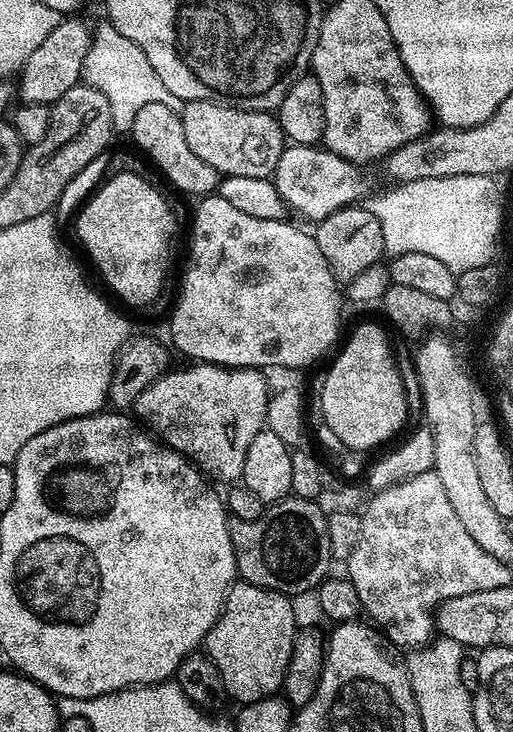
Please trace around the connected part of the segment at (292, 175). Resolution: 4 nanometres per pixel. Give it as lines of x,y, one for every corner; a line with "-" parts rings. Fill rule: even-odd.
292,144
285,147
274,173
274,183
285,205
311,222
319,222
339,208
355,205
368,188
365,169
351,160
310,144

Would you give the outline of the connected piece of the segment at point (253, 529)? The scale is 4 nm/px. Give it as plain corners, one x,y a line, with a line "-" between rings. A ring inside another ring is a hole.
287,495
283,500
277,500
275,504
265,507
264,515
258,517
257,520
237,520
233,519
228,525
230,530
230,538
232,539
232,545
234,546
234,554
236,555
236,571
239,579
246,584
253,584
254,586
262,586
263,588
269,588
275,592
280,592
282,595
289,598
297,598
303,592
311,593
313,590
319,588
320,583
325,580
329,575
330,569
328,567
334,564
332,555
330,554
330,534
326,534
326,526
328,525
328,517
325,509
320,509
321,505
314,500
304,500
301,496

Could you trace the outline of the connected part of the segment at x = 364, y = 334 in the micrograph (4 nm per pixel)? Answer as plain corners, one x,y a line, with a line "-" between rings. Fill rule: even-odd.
364,324
352,332
348,341
343,341
339,349
340,357
332,364
328,377
324,380
324,389
320,392
320,412
324,415
327,431
338,434
342,442
351,448
369,450
384,444
404,424
408,416
408,400
404,397
404,380
400,377
400,368
392,357
392,348
388,345
388,336
376,324

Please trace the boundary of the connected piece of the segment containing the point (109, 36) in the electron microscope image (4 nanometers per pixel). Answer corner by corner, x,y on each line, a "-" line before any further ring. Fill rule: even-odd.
111,22
103,23
95,25
92,51
84,63
82,80
106,94
117,125
130,126
142,106
150,106
150,102
165,102
170,95
143,50
120,34

